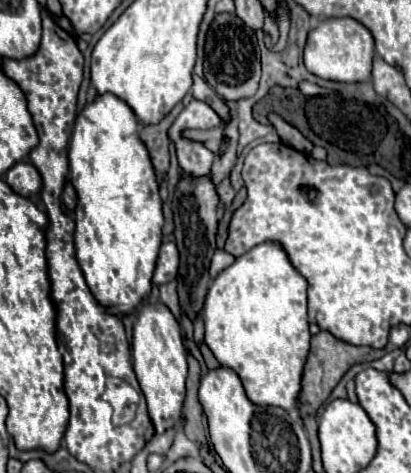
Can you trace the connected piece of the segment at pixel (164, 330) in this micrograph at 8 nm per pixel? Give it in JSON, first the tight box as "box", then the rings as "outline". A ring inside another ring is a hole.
{"box":[133,305,187,433],"outline":[[[145,305],[133,323],[133,369],[141,391],[147,399],[149,415],[157,433],[173,427],[181,419],[181,407],[185,399],[185,379],[187,379],[187,355],[181,337],[181,329],[167,305]]]}

